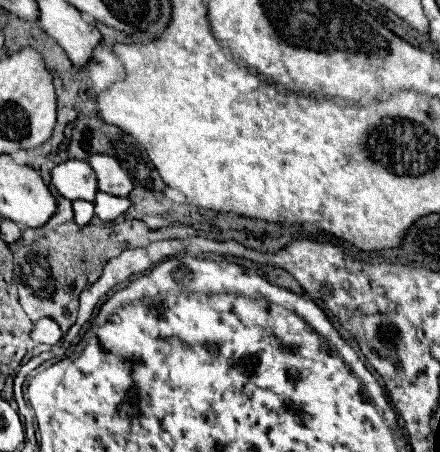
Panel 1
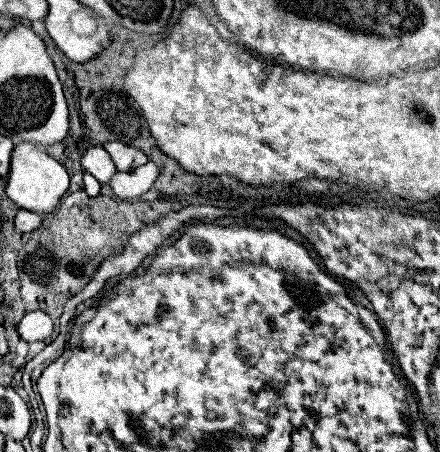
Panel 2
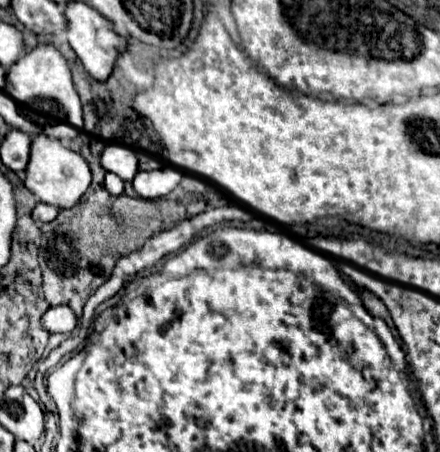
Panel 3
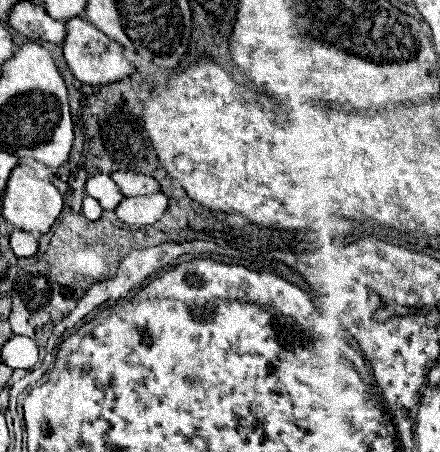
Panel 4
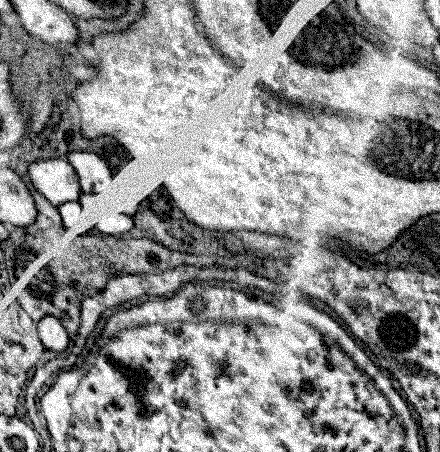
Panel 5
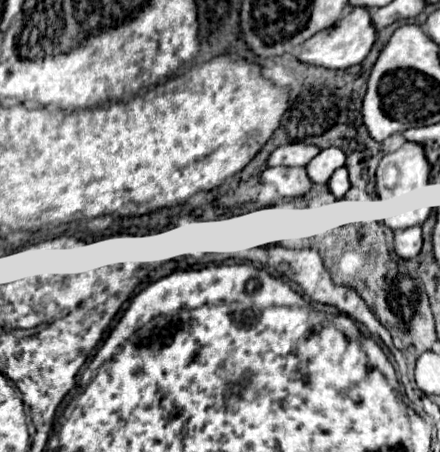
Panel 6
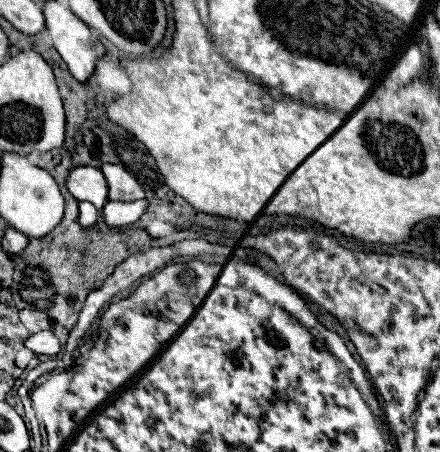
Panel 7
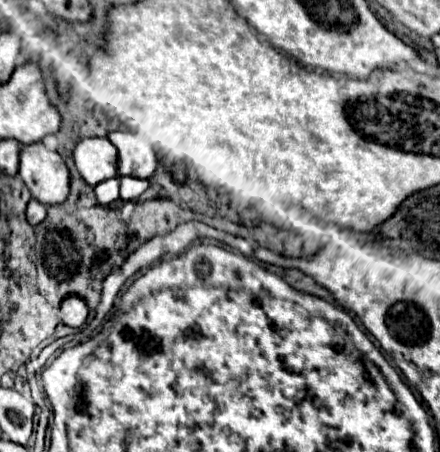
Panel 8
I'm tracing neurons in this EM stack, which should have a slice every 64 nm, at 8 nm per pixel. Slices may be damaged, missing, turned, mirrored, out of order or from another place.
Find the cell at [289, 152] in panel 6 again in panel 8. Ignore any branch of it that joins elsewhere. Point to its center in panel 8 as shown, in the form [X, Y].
[136, 158]

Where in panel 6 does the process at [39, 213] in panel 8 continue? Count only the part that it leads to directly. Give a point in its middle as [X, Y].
[407, 243]

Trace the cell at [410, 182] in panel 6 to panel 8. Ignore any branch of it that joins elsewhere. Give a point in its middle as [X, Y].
[45, 173]

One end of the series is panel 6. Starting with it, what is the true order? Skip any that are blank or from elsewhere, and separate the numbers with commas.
6, 4, 2, 3, 7, 1, 5, 8

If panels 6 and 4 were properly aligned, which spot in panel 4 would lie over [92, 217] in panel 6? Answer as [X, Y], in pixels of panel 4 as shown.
[343, 218]

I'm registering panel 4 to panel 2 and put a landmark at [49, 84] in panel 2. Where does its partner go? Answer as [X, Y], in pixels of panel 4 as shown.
[55, 106]

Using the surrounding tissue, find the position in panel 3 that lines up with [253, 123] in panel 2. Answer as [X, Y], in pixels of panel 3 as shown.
[277, 159]

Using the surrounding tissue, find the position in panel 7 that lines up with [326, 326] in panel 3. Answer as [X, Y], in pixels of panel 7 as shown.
[277, 341]

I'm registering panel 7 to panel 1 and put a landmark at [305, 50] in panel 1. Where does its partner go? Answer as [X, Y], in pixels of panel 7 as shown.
[304, 57]

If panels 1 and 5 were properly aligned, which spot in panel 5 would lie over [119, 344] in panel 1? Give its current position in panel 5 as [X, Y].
[128, 359]

